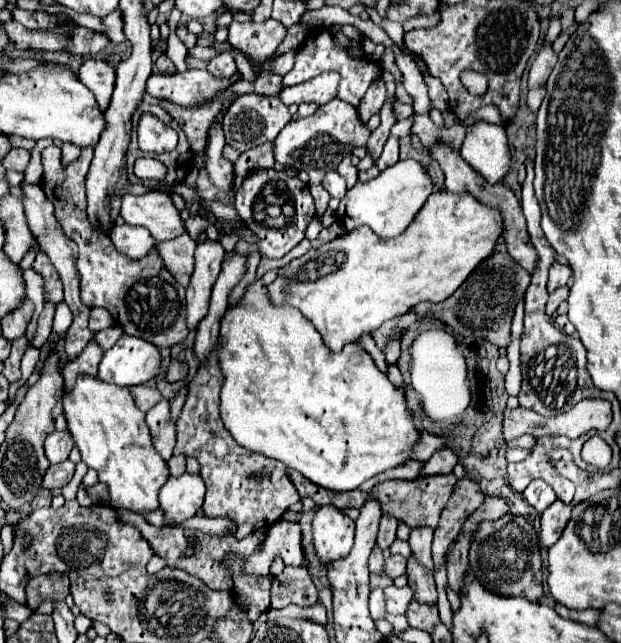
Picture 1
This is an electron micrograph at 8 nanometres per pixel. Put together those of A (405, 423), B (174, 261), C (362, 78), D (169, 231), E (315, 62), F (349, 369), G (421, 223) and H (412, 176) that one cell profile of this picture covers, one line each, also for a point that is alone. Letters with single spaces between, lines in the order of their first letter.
A F
B
C E
D
G
H

